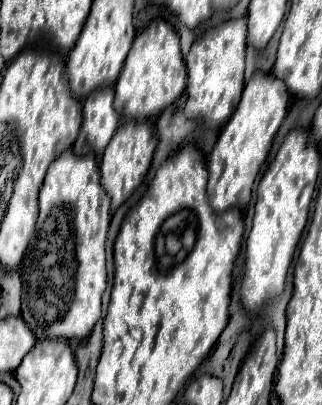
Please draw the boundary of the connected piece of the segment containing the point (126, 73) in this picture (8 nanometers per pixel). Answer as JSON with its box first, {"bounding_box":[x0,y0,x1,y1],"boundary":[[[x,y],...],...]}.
{"bounding_box":[114,20,186,120],"boundary":[[[152,20],[144,32],[134,38],[132,50],[124,62],[118,82],[114,84],[116,98],[114,106],[120,114],[144,120],[158,116],[166,106],[170,106],[186,88],[186,66],[180,54],[180,42],[174,28],[164,20]]]}

